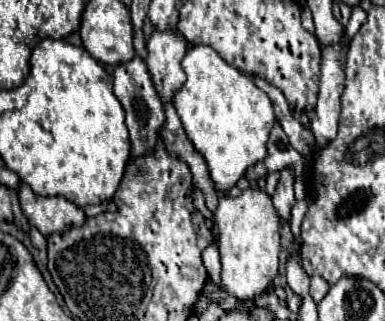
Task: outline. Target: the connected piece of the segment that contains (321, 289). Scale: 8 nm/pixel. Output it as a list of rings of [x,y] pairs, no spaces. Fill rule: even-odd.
[[[311,277],[311,297],[315,303],[319,303],[325,295],[327,295],[327,289],[329,289],[329,283],[321,277]]]

